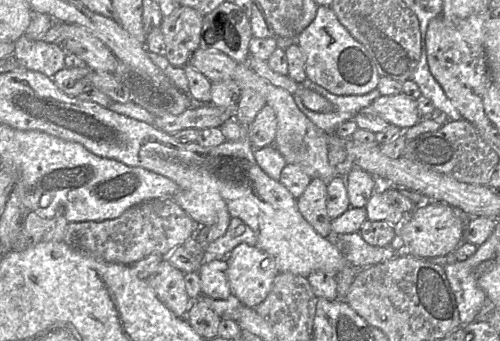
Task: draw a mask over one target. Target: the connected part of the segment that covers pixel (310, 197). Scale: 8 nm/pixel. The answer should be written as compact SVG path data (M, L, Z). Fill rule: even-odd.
M312 179L303 194L297 199L301 214L324 238L332 238L331 219L327 213L327 183L320 179Z

